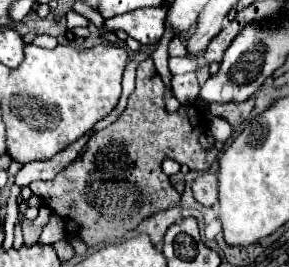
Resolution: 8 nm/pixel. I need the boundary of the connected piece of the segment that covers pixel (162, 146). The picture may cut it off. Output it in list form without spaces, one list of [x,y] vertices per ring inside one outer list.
[[[145,58],[137,66],[137,86],[119,120],[95,132],[79,156],[53,180],[35,180],[29,184],[31,192],[41,196],[45,206],[63,216],[67,232],[79,236],[87,246],[121,240],[143,218],[179,202],[181,196],[177,190],[171,190],[169,178],[161,172],[165,156],[187,164],[191,171],[207,171],[217,160],[219,150],[215,146],[205,150],[199,144],[199,136],[203,136],[207,128],[197,108],[187,104],[169,114],[165,110],[163,92],[163,80],[151,58]]]

